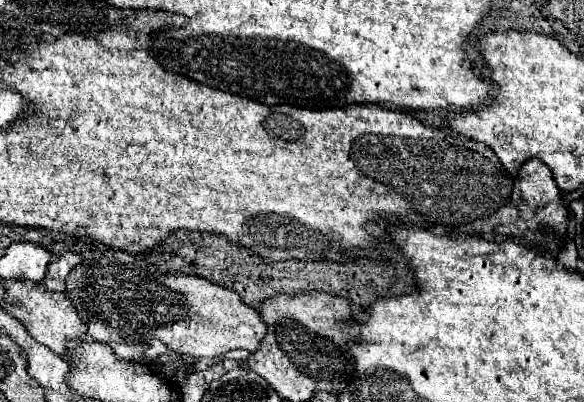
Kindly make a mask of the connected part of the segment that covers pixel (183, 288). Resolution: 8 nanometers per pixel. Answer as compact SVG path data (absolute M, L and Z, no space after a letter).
M177 272L169 274L169 334L149 334L147 340L159 338L179 354L205 358L221 356L235 348L245 348L253 354L265 332L267 326L263 326L261 316L251 306L243 304L238 294L205 278Z

